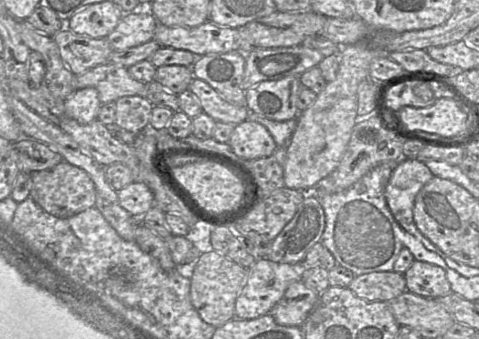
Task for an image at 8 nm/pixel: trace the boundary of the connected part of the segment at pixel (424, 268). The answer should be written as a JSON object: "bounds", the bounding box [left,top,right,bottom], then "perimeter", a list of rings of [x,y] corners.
{"bounds":[403,260,451,298],"perimeter":[[[415,260],[403,275],[406,291],[426,298],[439,298],[451,293],[446,271],[440,266]]]}

